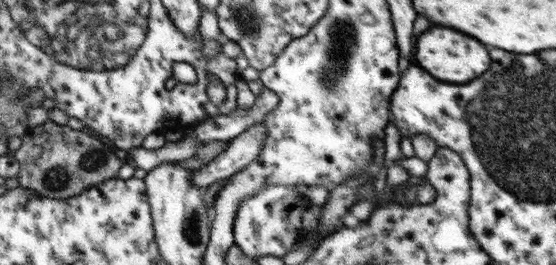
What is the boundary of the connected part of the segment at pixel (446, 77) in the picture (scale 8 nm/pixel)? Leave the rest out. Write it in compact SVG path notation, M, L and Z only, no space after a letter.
M434 27L426 33L422 33L416 41L416 61L422 69L426 69L432 77L438 77L440 81L450 83L462 83L472 81L474 77L480 77L490 67L490 57L484 45L480 45L476 39L466 37L454 29L446 27Z

